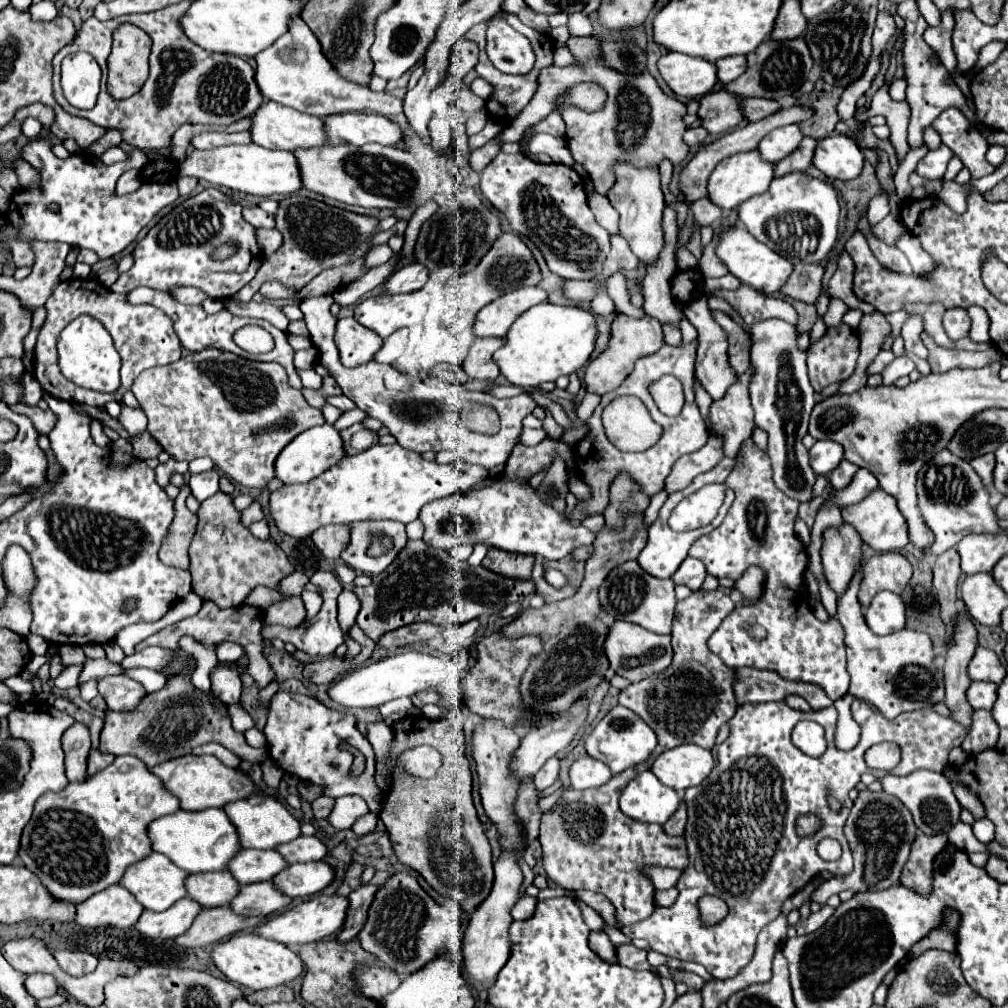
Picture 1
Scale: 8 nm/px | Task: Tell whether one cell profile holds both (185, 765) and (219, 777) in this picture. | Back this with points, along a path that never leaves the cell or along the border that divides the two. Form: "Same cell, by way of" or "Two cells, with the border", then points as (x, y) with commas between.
Same cell, by way of (203, 774), (219, 779)

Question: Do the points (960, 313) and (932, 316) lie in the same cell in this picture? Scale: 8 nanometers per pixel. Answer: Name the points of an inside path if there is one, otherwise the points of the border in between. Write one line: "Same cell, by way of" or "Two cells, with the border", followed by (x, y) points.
Two cells, with the border (947, 309), (946, 313), (944, 314), (942, 322), (944, 330), (948, 335), (948, 338), (950, 338), (950, 340), (961, 341), (964, 338), (969, 337)

